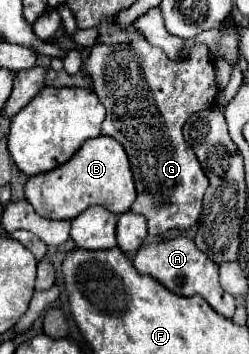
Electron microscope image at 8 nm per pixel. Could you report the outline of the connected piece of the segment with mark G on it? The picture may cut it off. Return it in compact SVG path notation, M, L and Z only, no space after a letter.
M108 18L102 20L98 28L100 28L100 42L92 46L92 54L84 62L82 70L92 76L94 92L108 110L106 120L102 122L102 134L116 138L124 146L130 158L136 192L138 192L130 210L134 210L134 214L146 216L148 234L152 236L160 236L172 228L186 230L198 222L202 212L202 196L204 190L208 188L208 178L200 168L196 154L184 142L182 136L182 126L186 118L198 110L212 106L218 94L218 86L214 80L214 64L208 56L208 50L204 46L196 46L186 60L174 62L164 54L162 48L154 48L142 36L134 34L130 26L120 30L114 26L114 20Z

